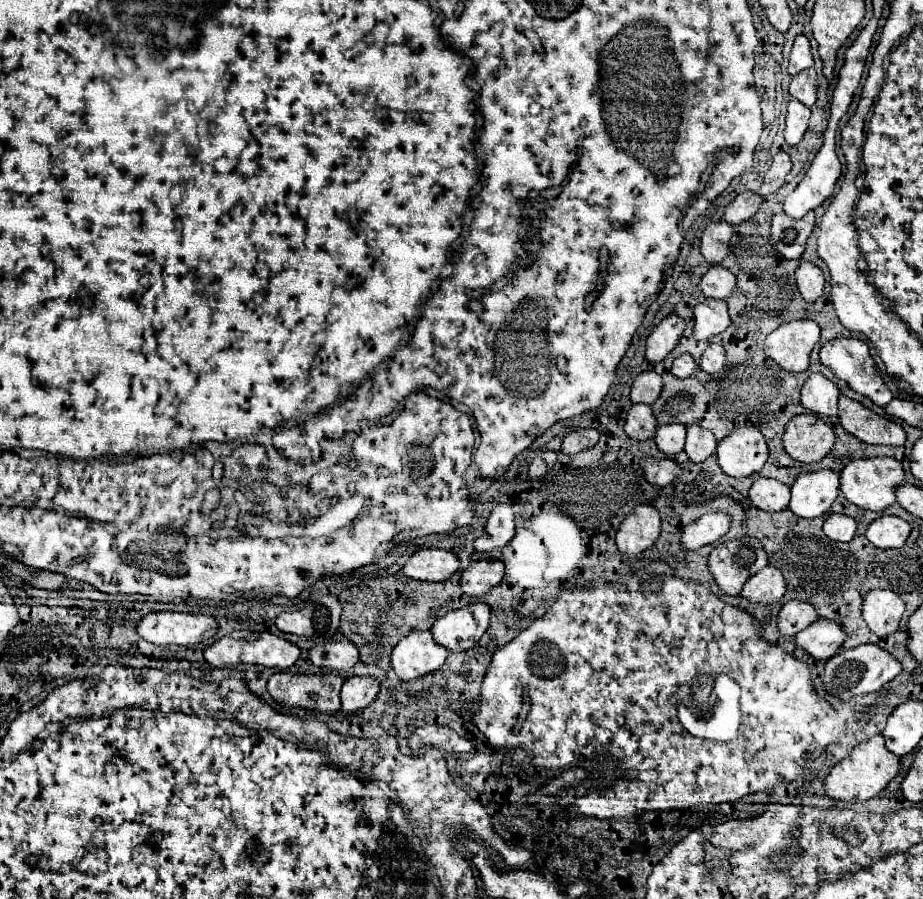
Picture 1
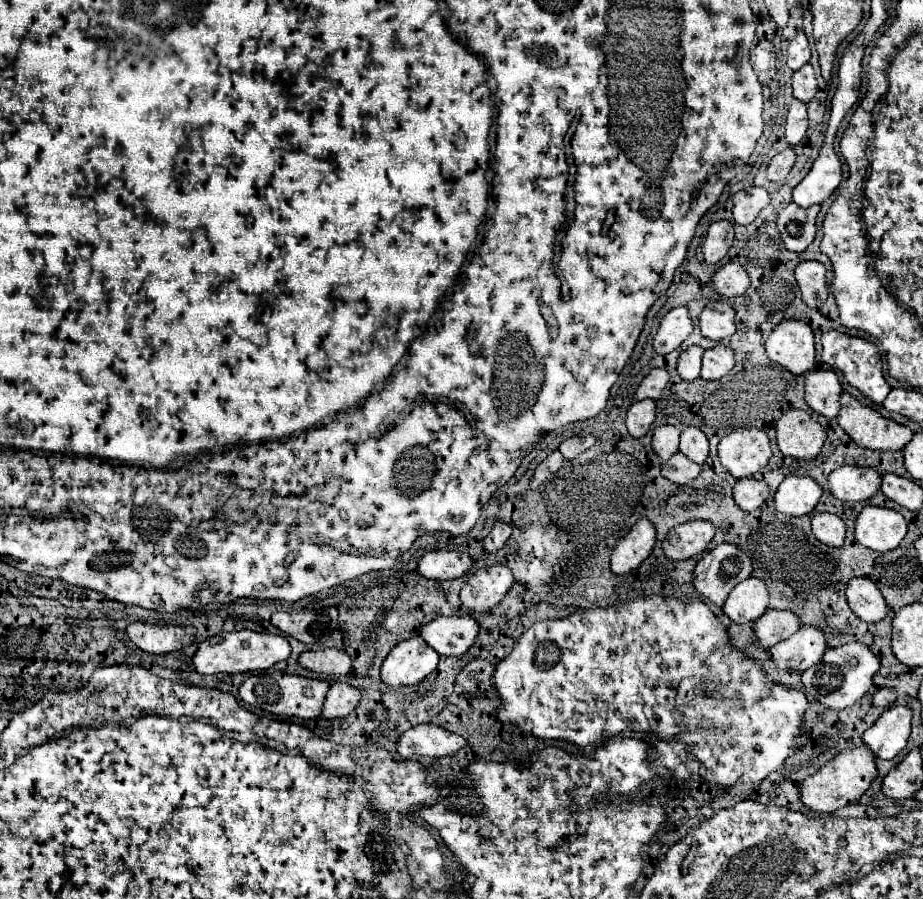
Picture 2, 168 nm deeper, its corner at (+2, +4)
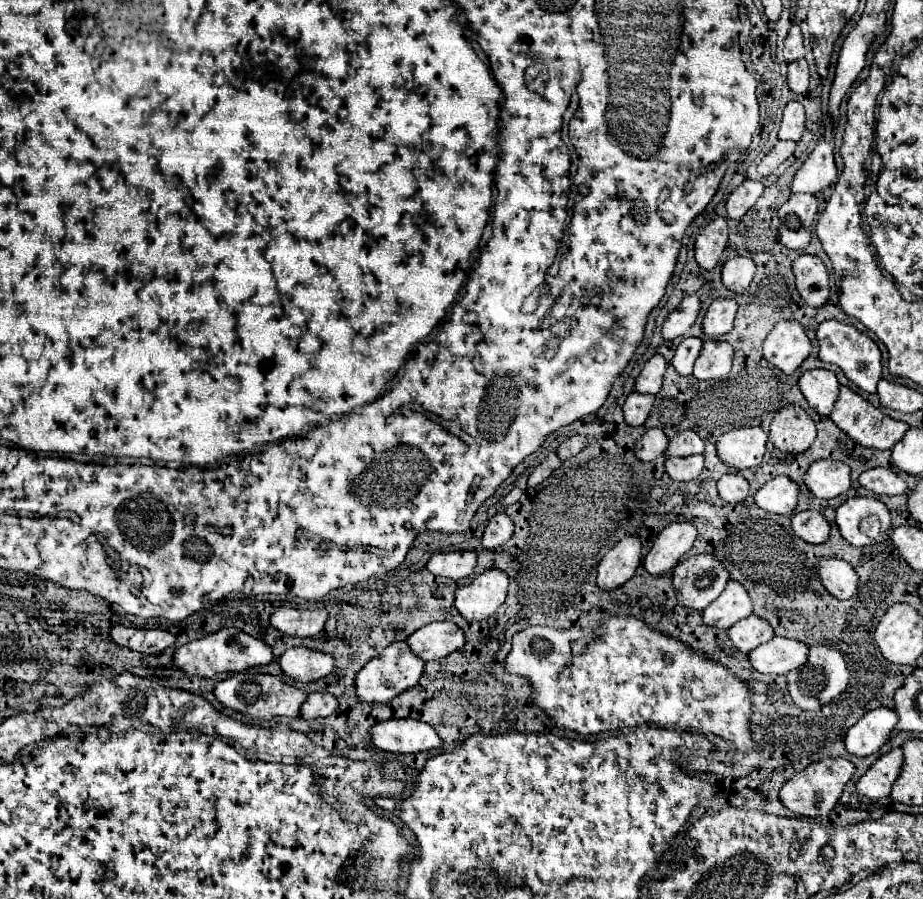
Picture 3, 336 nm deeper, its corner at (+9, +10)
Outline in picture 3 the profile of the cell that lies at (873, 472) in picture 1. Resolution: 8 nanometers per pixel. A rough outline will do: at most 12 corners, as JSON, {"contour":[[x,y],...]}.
{"contour":[[818,460],[804,482],[816,498],[850,490],[850,466]]}

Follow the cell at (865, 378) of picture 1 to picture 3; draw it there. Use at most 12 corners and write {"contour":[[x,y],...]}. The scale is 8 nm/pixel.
{"contour":[[836,320],[816,330],[820,360],[876,392],[882,358],[874,340]]}

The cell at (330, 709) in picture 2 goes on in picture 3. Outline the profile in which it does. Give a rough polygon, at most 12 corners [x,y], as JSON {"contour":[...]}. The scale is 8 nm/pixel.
{"contour":[[312,692],[302,704],[302,718],[326,718],[338,708],[330,692]]}

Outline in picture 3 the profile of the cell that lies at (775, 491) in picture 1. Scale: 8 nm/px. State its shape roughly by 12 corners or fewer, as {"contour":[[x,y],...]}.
{"contour":[[724,474],[718,492],[726,502],[744,502],[748,480],[740,474]]}

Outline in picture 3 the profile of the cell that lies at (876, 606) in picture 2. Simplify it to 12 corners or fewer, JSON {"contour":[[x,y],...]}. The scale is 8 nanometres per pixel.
{"contour":[[822,560],[820,578],[838,600],[858,590],[858,574],[844,560]]}

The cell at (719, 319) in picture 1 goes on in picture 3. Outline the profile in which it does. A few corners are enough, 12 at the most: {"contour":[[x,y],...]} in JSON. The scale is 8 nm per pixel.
{"contour":[[714,300],[702,320],[704,334],[716,338],[730,332],[734,300]]}

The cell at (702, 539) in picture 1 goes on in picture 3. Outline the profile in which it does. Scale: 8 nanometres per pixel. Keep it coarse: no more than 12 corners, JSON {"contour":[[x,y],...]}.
{"contour":[[672,522],[654,540],[644,568],[666,574],[690,552],[698,530]]}

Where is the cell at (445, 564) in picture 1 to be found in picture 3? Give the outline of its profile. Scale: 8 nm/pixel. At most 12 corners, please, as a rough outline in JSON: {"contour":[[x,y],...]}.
{"contour":[[436,552],[426,568],[434,576],[466,578],[476,554]]}

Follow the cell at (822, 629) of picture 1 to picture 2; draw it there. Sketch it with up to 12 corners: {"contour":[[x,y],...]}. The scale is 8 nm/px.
{"contour":[[801,626],[769,650],[781,670],[803,672],[821,662],[825,634]]}

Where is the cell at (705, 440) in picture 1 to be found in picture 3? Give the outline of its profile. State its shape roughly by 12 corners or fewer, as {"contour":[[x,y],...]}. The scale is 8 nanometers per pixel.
{"contour":[[694,430],[676,434],[666,450],[680,458],[702,454],[704,442]]}

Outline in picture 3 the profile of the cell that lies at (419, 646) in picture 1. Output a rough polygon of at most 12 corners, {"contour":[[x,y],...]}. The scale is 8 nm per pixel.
{"contour":[[406,642],[386,646],[356,674],[356,694],[382,704],[424,670]]}

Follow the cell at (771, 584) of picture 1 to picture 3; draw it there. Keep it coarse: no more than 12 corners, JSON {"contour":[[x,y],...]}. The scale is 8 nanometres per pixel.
{"contour":[[730,580],[702,614],[708,626],[728,630],[752,614],[750,594]]}

